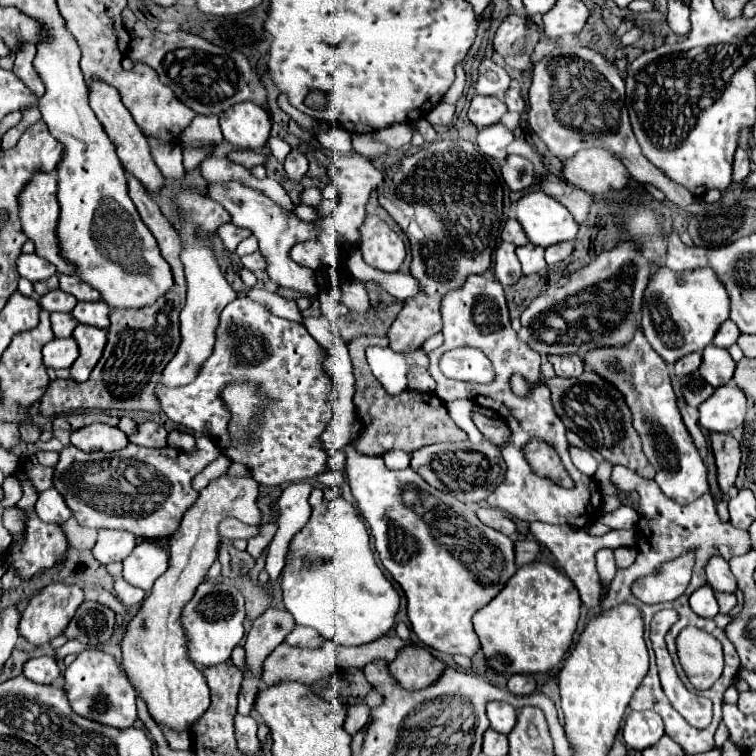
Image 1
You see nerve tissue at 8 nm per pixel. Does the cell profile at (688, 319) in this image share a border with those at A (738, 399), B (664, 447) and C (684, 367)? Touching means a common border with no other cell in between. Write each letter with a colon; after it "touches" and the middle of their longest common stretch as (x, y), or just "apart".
A: apart
B: touches (655, 350)
C: touches (684, 355)

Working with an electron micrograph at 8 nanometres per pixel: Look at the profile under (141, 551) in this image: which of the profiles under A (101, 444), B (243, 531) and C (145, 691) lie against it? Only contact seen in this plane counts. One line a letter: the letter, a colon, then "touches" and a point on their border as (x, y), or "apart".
A: apart
B: apart
C: touches (164, 571)

